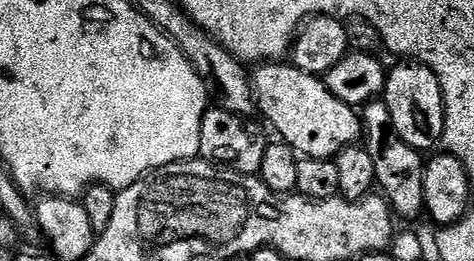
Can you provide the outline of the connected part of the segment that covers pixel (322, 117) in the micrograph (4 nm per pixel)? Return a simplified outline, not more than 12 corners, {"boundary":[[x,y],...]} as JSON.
{"boundary":[[253,71],[257,113],[304,158],[363,137],[353,106],[317,74]]}

